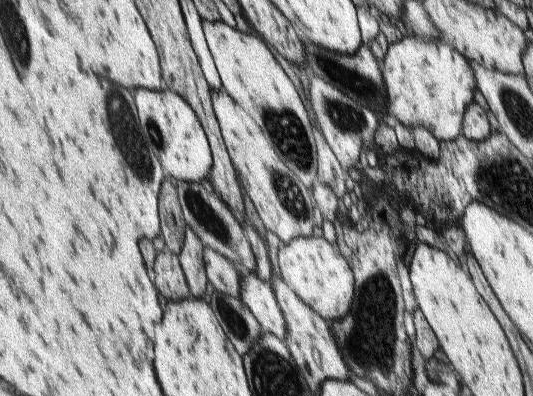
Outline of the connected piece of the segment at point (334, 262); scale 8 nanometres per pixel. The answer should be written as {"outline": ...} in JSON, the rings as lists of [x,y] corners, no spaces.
{"outline":[[[295,237],[289,243],[282,243],[277,255],[282,279],[321,319],[339,321],[349,313],[355,295],[354,275],[334,243],[324,237]]]}

